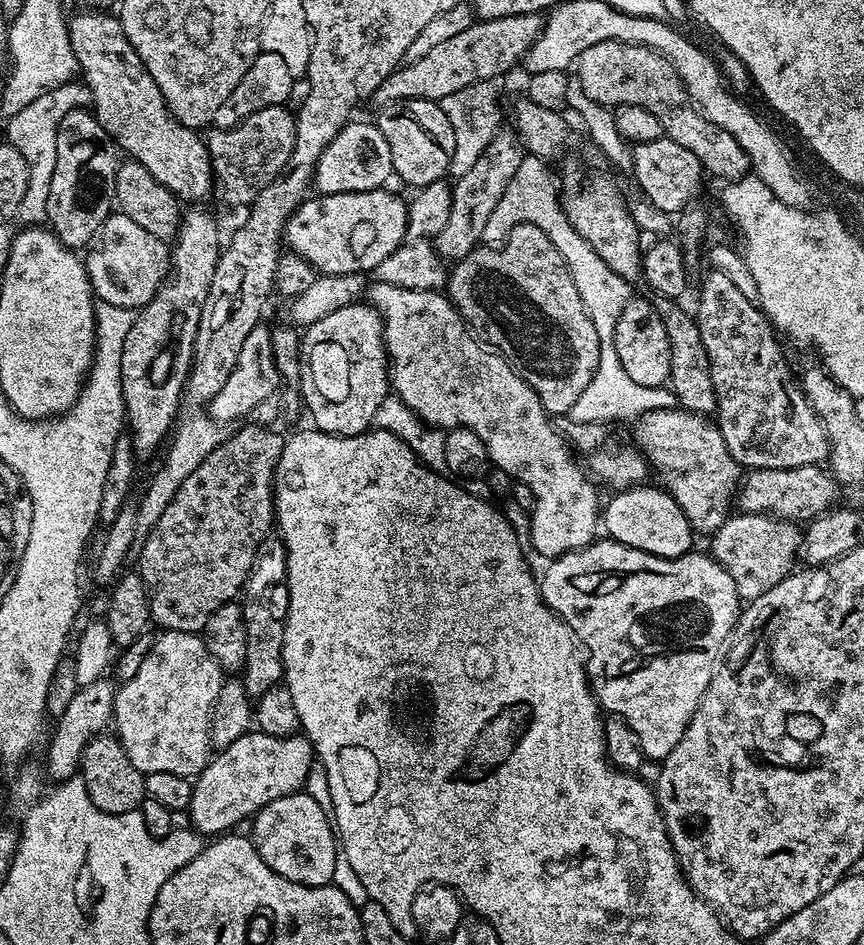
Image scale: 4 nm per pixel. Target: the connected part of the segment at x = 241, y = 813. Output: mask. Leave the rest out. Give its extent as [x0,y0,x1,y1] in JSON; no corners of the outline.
[186,730,314,838]

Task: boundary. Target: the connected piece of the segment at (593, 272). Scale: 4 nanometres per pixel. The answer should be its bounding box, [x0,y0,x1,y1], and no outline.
[483,166,674,425]

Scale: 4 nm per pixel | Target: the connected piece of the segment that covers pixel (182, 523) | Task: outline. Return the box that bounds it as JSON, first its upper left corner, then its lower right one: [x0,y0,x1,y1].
[138,422,285,633]

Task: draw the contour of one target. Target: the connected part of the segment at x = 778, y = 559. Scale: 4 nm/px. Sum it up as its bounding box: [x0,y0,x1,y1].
[711,512,802,602]

